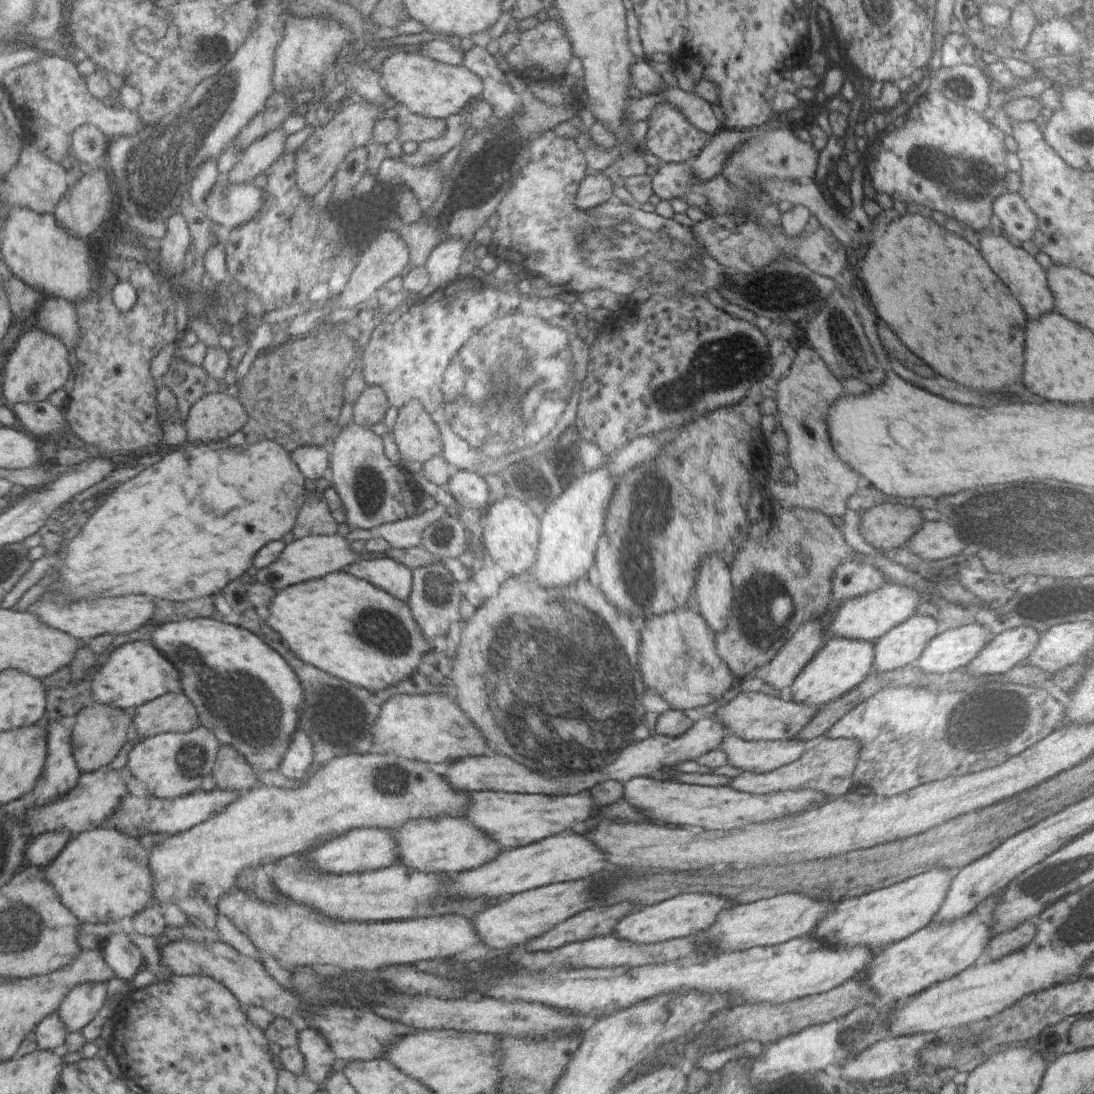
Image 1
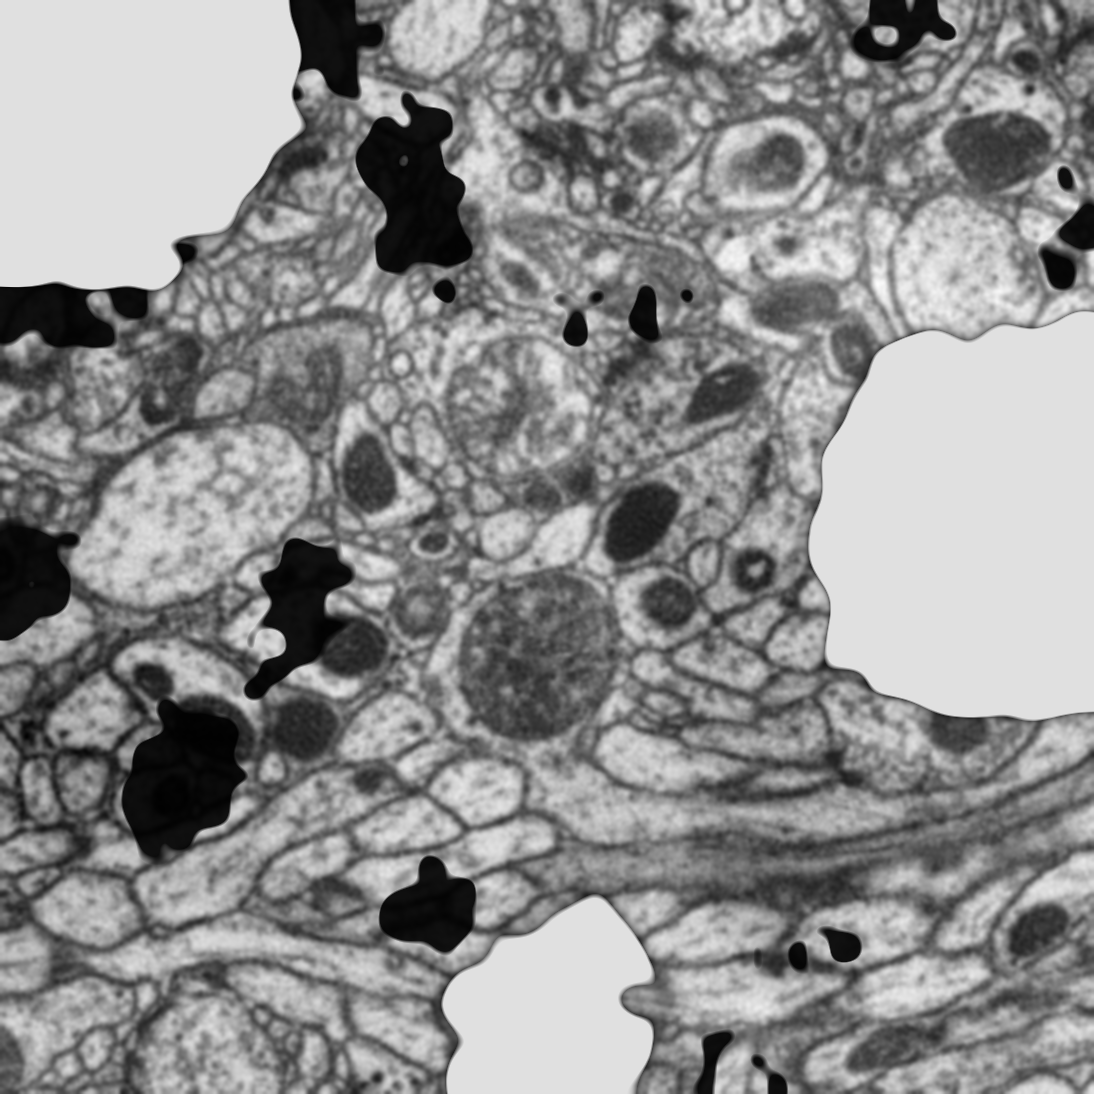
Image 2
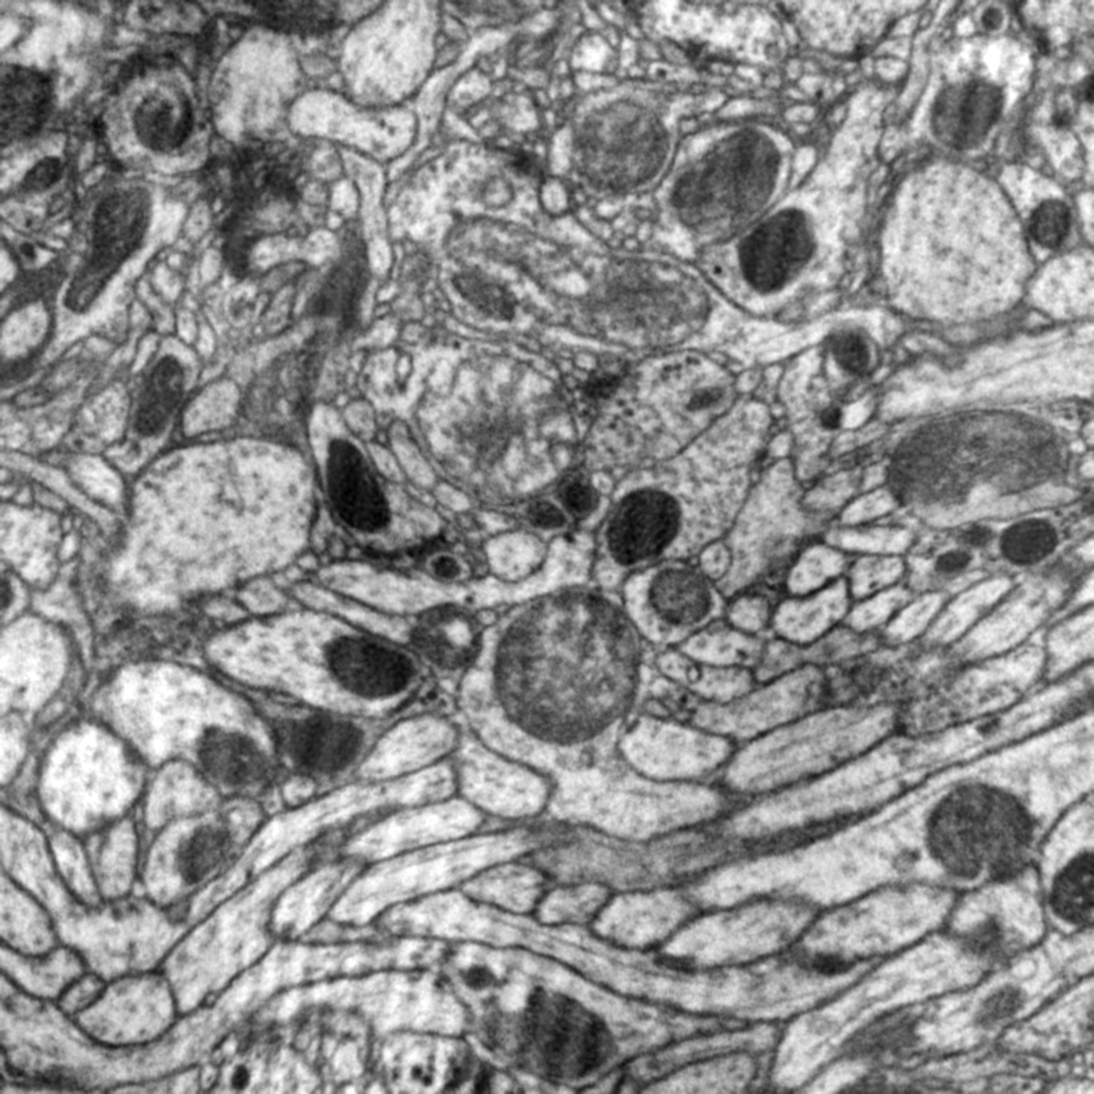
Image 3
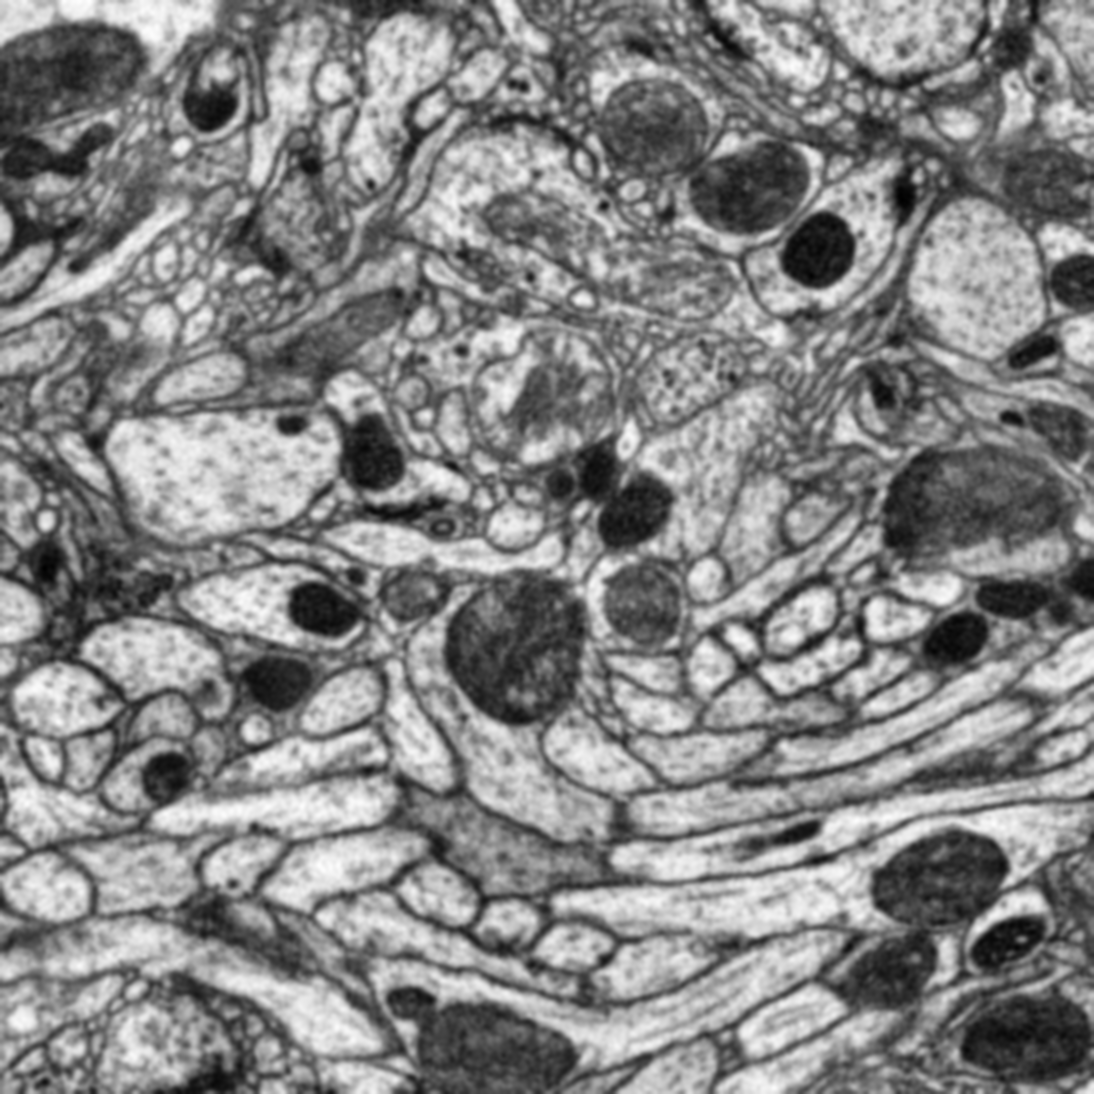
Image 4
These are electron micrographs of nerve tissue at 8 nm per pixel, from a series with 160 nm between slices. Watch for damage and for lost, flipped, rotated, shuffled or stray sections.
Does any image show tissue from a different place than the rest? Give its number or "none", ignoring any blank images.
none

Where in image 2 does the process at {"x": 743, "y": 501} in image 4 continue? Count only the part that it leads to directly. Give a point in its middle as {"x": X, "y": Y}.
{"x": 770, "y": 551}

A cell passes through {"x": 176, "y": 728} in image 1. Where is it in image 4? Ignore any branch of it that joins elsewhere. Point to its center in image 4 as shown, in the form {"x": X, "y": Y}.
{"x": 171, "y": 714}

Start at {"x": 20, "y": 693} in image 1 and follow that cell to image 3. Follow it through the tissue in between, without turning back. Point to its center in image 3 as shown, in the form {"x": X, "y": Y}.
{"x": 129, "y": 937}

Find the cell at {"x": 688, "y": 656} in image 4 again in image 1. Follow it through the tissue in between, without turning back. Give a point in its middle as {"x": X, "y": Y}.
{"x": 784, "y": 670}

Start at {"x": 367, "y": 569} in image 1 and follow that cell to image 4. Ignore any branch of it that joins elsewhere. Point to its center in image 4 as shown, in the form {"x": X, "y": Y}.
{"x": 366, "y": 580}

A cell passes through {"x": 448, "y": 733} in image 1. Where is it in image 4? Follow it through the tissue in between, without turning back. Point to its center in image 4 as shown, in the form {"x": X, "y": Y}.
{"x": 355, "y": 695}

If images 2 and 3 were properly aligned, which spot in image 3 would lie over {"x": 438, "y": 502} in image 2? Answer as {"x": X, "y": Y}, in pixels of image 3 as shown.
{"x": 440, "y": 526}

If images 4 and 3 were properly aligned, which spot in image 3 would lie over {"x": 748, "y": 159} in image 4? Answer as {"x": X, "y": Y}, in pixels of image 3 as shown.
{"x": 712, "y": 164}

